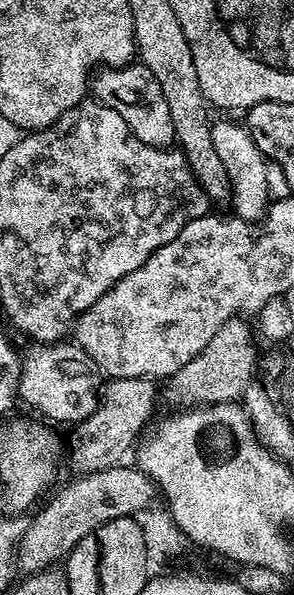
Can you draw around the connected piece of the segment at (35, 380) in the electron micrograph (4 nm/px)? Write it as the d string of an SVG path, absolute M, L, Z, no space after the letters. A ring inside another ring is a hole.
M71 341L32 342L30 346L21 355L18 398L22 402L24 399L33 410L40 411L44 415L40 416L52 424L78 425L94 413L101 394L101 372L95 362Z

